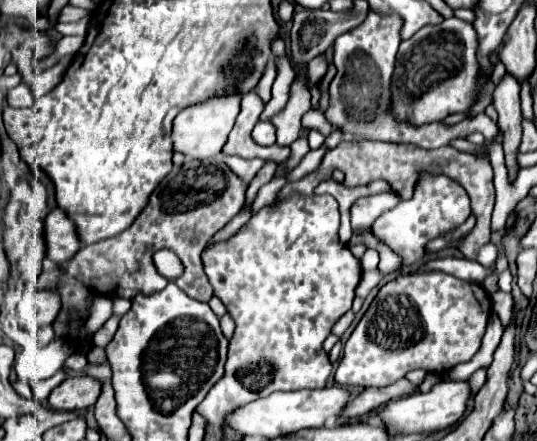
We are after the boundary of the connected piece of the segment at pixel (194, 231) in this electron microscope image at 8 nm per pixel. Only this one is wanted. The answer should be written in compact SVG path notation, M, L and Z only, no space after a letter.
M186 160L156 186L146 208L136 216L130 228L116 234L116 238L84 246L80 254L68 262L68 272L100 296L120 296L128 300L138 294L150 296L164 290L168 284L166 278L156 272L152 256L160 248L170 248L184 264L184 274L176 280L178 288L194 300L208 302L214 296L214 290L202 264L204 246L240 212L244 194L246 184L224 164L224 160Z

